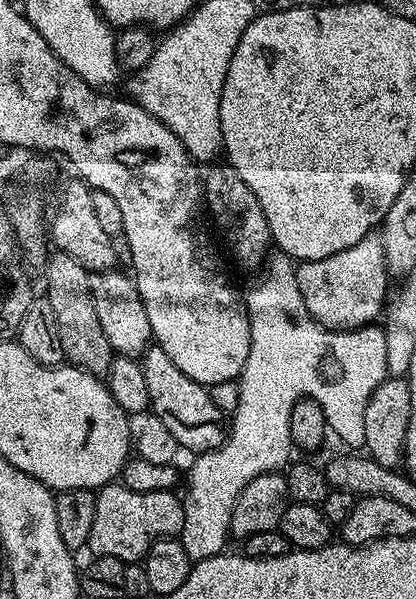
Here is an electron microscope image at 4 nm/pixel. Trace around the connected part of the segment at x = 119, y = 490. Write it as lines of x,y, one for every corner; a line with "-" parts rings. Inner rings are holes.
122,484
99,487
87,549
96,556
114,556
125,564
140,562
159,538
176,538
182,532
183,501
173,491
134,492

